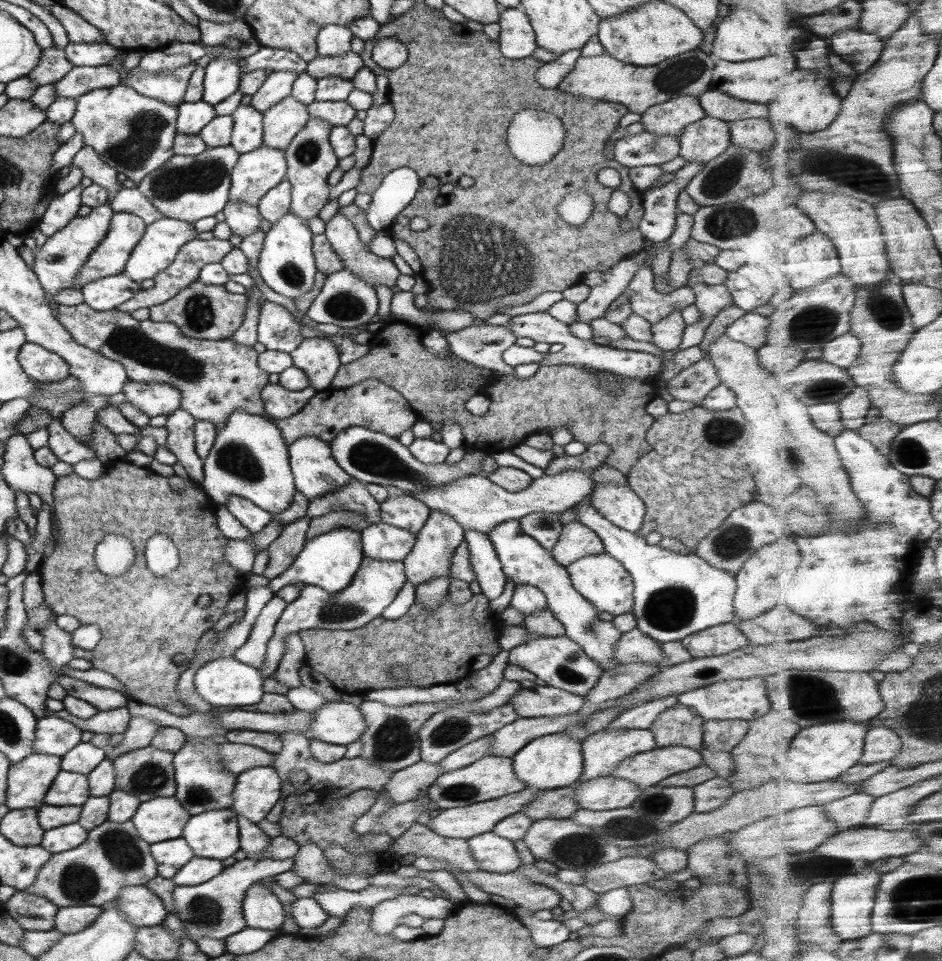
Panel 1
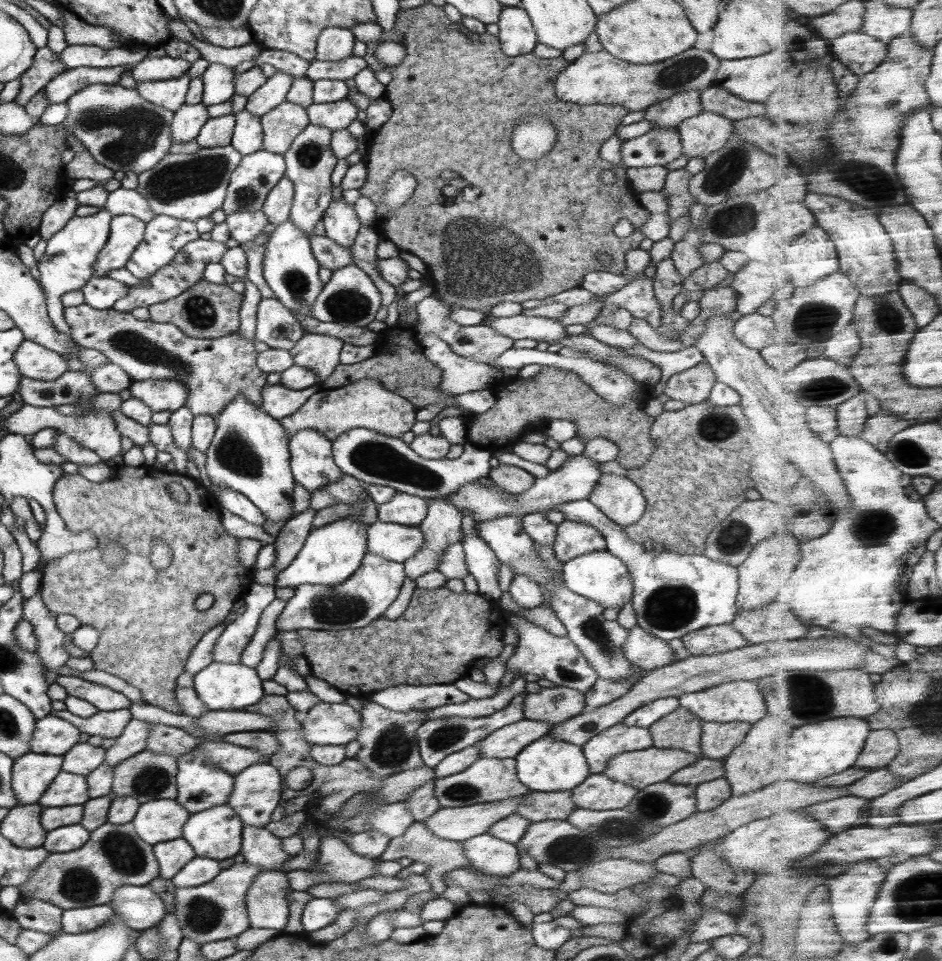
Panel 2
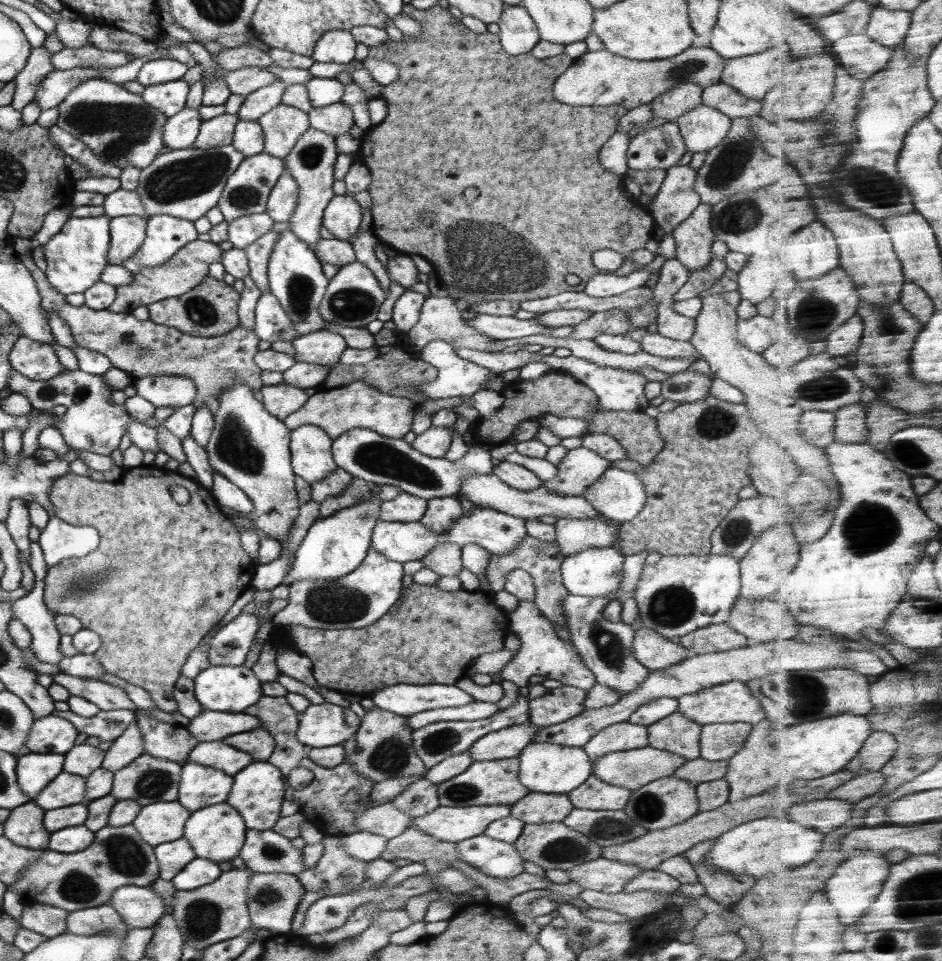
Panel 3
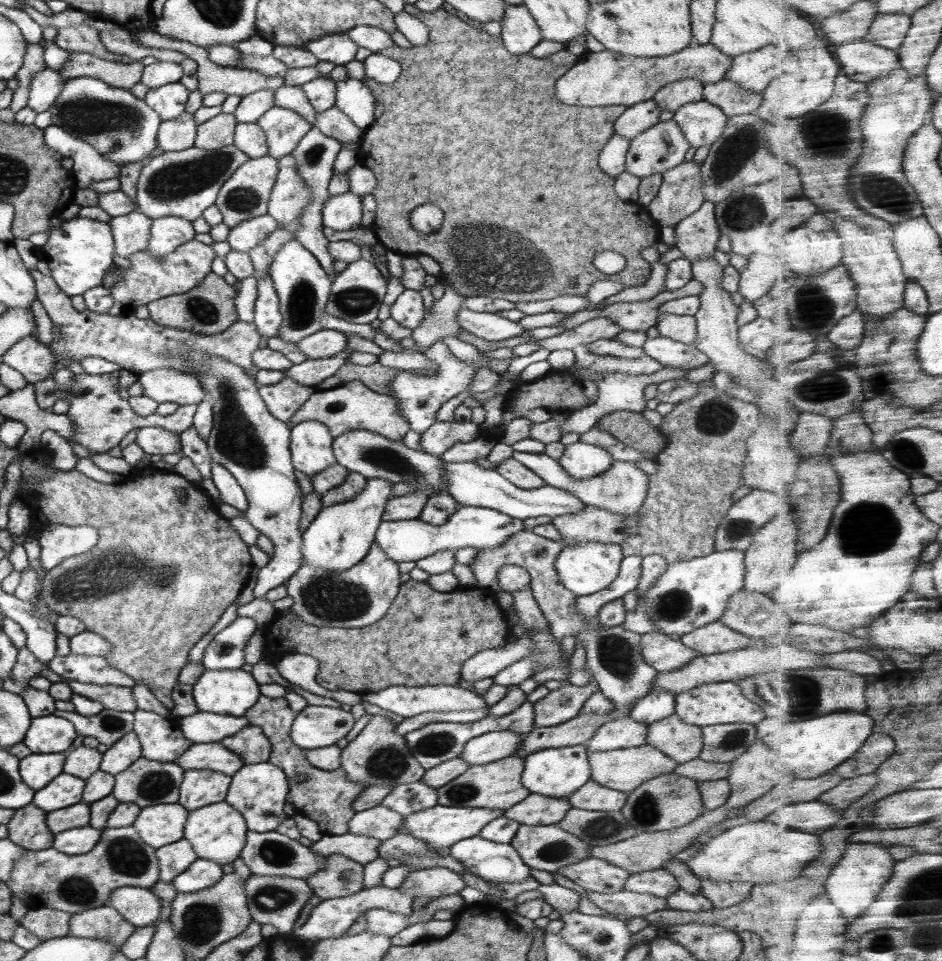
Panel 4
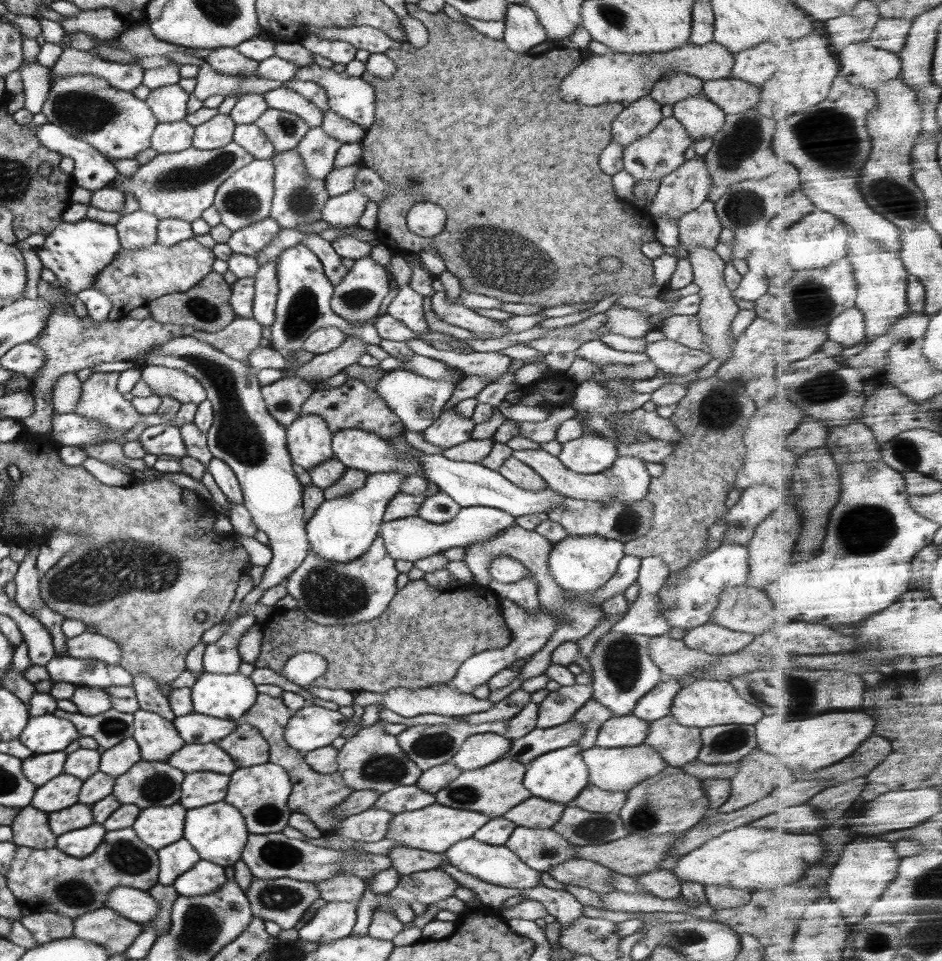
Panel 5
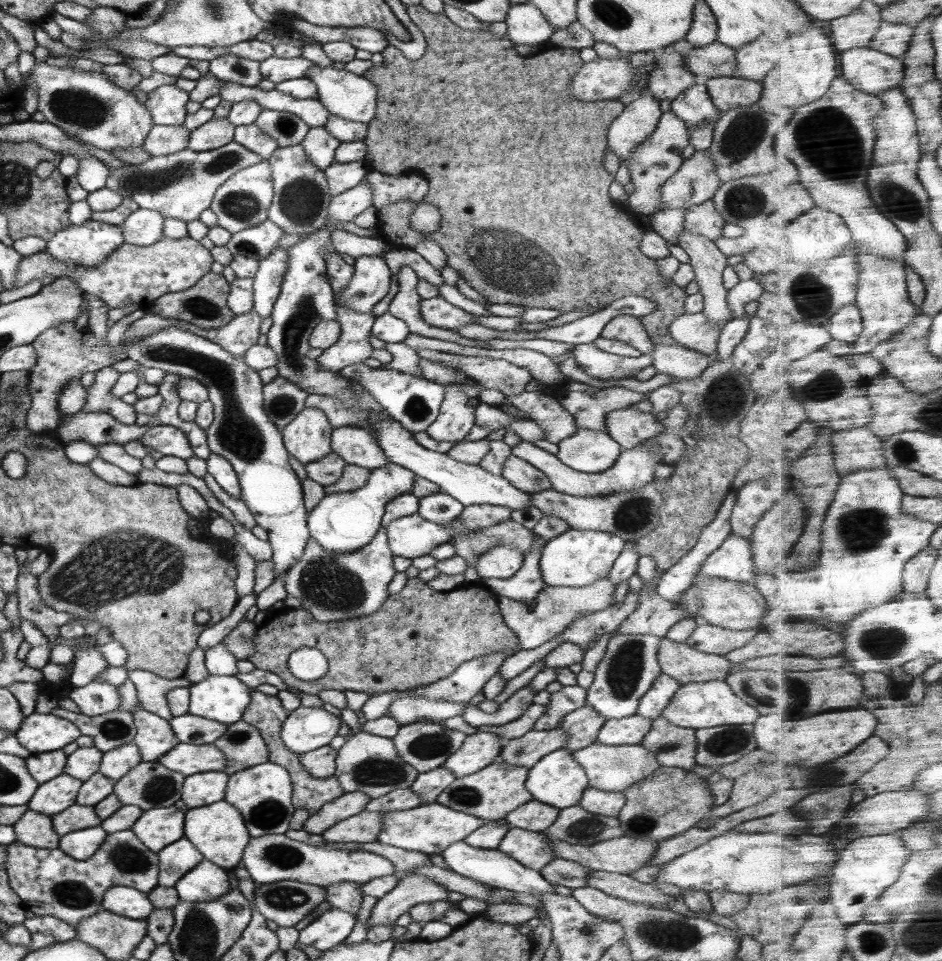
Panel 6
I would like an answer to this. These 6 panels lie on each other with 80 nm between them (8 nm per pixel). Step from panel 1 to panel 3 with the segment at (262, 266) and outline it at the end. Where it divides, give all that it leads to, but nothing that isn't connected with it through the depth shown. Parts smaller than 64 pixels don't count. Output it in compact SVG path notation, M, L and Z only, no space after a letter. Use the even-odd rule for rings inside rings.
M291 229L279 233L279 239L271 252L267 266L269 290L290 317L298 337L322 330L329 324L319 311L320 301L329 283L329 280L324 277L322 265L317 254Z

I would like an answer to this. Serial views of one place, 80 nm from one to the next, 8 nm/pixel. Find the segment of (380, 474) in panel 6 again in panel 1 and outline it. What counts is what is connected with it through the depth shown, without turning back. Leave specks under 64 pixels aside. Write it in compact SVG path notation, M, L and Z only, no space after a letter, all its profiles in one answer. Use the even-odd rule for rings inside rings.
M338 527L308 539L288 570L271 580L268 590L275 595L286 586L304 583L322 588L328 594L338 594L350 586L364 558L361 531L352 530L350 527Z

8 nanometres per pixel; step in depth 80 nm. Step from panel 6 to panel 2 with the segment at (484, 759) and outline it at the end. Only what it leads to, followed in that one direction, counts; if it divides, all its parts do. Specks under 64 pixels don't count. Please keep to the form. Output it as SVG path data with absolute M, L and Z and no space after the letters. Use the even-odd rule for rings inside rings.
M523 718L495 730L475 745L480 748L482 758L516 758L533 740L548 735L554 725Z

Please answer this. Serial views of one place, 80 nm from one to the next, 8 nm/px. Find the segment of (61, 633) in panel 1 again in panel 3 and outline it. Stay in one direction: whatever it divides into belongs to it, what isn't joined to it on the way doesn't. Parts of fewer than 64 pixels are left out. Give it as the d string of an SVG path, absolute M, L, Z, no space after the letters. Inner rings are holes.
M31 541L30 543L30 568L35 574L34 588L26 594L23 598L18 600L12 600L12 613L14 613L14 619L20 620L30 631L32 635L32 642L30 643L30 650L35 654L38 660L42 662L48 662L48 664L58 664L64 657L60 648L62 635L56 629L55 615L50 612L49 608L46 607L45 601L43 600L44 591L44 578L46 577L47 569L49 568L44 561L44 553L38 542Z

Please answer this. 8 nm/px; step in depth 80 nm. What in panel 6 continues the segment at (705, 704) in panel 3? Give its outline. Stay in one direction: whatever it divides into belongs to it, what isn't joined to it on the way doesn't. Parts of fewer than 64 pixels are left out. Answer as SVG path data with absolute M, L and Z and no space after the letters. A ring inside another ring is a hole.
M725 680L692 682L681 685L661 716L676 726L687 729L701 729L722 725L752 725L761 714L750 704L740 699Z

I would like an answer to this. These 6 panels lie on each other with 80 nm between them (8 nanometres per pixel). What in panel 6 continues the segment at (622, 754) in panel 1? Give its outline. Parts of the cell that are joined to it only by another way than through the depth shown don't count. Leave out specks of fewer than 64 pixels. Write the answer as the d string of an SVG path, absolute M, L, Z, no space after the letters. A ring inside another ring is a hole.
M638 714L624 718L611 718L600 728L597 741L610 746L640 744L650 730L651 724L652 719Z

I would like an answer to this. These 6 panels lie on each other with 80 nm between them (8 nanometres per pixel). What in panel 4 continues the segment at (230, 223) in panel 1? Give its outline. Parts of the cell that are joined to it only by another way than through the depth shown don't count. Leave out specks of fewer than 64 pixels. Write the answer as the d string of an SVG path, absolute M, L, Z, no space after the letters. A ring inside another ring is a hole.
M268 214L254 217L230 229L226 242L232 250L248 253L278 227L278 222Z

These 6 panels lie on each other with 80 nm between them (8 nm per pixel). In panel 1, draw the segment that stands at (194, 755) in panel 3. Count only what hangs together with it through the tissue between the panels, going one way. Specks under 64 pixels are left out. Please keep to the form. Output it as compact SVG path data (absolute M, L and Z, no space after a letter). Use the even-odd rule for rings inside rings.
M231 742L219 744L217 754L221 756L223 766L236 775L257 766L271 766L275 757L275 753L257 746Z

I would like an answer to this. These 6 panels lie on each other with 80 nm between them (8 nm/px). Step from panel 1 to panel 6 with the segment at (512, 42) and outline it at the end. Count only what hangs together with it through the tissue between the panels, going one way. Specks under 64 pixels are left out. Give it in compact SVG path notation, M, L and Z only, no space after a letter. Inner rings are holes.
M529 2L512 3L505 20L507 37L513 46L519 44L537 44L546 42L555 31L541 10Z

